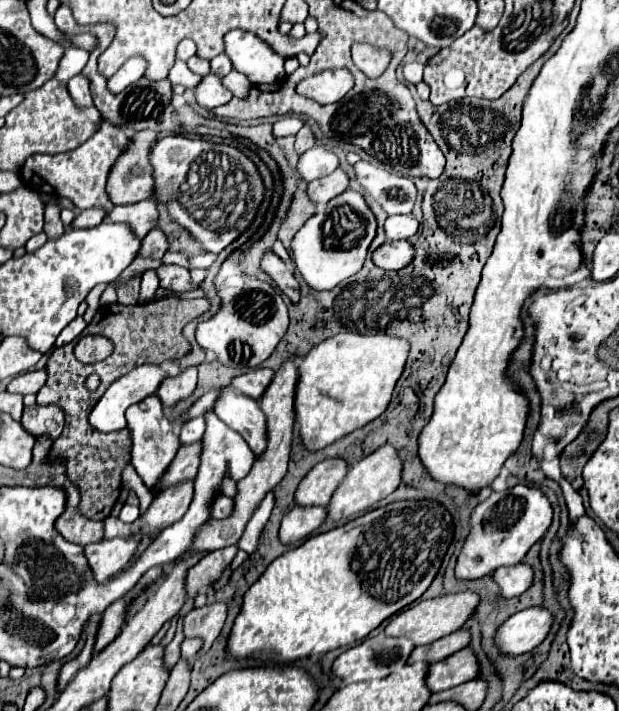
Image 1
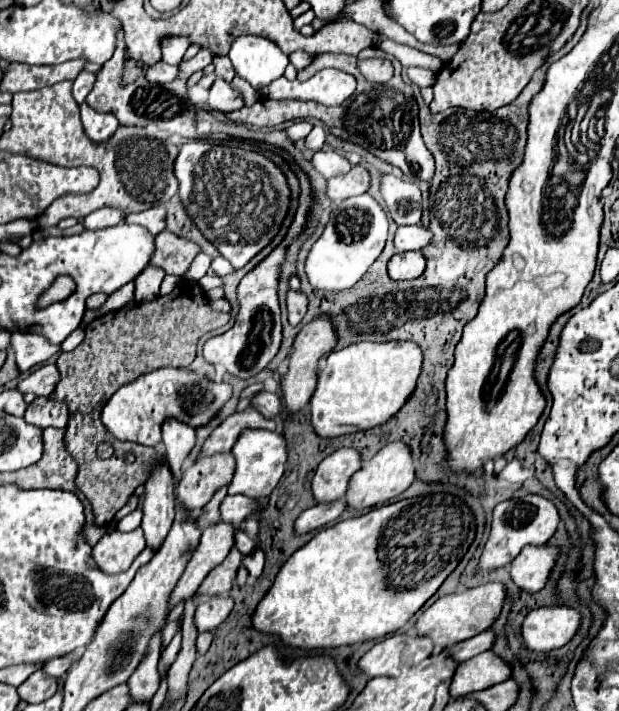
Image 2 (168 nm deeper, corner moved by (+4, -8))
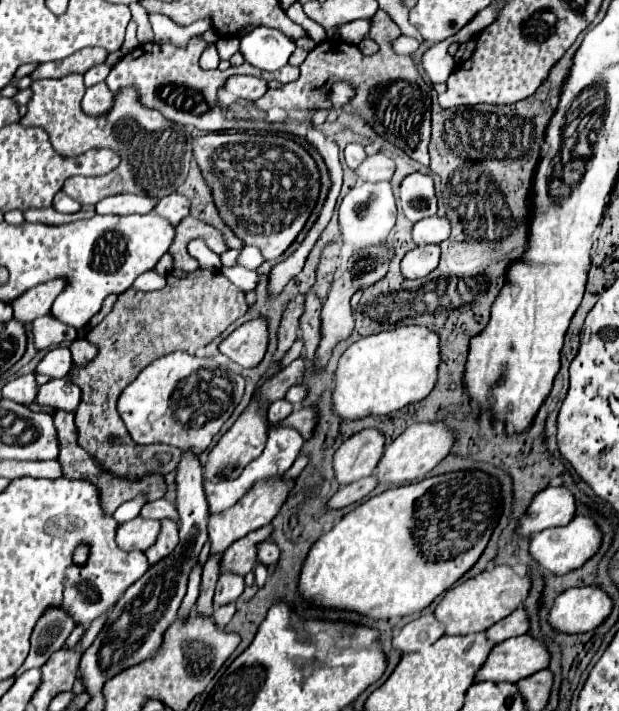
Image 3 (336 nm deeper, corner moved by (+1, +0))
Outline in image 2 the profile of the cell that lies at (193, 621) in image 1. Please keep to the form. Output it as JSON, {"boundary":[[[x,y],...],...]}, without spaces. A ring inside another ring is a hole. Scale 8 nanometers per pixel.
{"boundary":[[[213,596],[197,606],[195,628],[197,632],[215,632],[219,624],[229,616],[233,600],[229,596]]]}

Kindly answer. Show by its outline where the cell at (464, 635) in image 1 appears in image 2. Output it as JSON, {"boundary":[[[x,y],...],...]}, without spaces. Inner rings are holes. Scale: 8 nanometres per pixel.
{"boundary":[[[485,630],[469,640],[463,640],[451,648],[447,648],[445,652],[449,652],[449,656],[455,660],[455,662],[463,662],[463,660],[469,660],[485,650],[489,650],[493,644],[493,632],[491,630]]]}

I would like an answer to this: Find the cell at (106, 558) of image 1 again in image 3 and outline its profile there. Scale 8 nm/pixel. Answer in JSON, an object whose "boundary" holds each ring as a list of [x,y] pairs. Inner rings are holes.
{"boundary":[[[134,518],[118,526],[116,542],[122,550],[142,550],[144,552],[154,544],[154,538],[158,538],[158,530],[160,530],[158,520]]]}

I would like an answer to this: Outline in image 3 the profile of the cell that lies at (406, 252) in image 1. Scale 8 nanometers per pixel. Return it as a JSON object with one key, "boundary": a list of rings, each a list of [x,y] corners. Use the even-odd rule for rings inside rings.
{"boundary":[[[418,246],[402,258],[402,274],[406,278],[428,276],[440,264],[440,246]]]}

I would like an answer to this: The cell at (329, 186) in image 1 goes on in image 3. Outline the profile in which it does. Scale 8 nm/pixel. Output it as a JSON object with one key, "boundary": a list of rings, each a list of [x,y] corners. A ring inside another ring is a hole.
{"boundary":[[[374,154],[374,156],[368,156],[360,164],[356,174],[358,174],[360,180],[380,182],[380,180],[390,180],[394,170],[396,170],[396,164],[394,164],[394,160],[390,156],[386,156],[386,154]]]}

